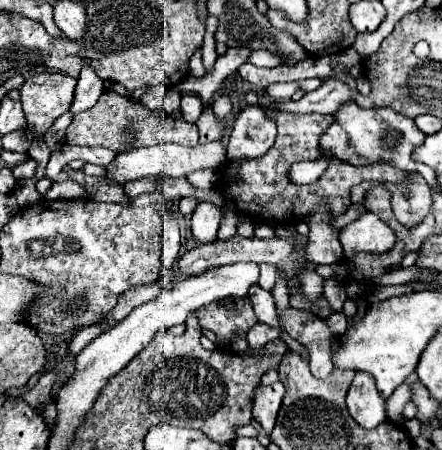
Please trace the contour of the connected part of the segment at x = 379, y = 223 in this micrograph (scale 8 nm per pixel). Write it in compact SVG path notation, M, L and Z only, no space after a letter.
M368 211L342 229L340 241L344 247L344 257L350 259L358 251L366 253L390 251L396 243L396 235L380 217Z

